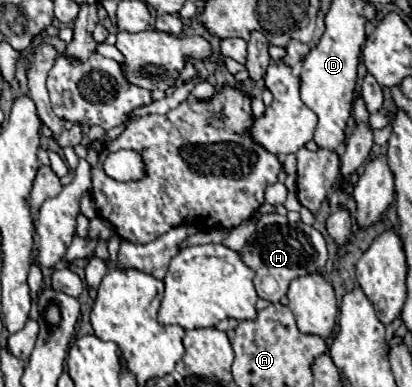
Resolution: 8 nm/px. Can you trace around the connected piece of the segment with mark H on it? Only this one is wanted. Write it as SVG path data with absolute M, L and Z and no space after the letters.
M260 214L256 222L256 234L246 242L246 246L240 250L244 262L256 270L256 292L260 298L266 298L270 302L280 302L288 294L288 286L294 278L308 276L314 272L326 274L326 262L328 262L328 248L324 236L314 228L306 226L302 222L290 224L286 216L278 214Z

